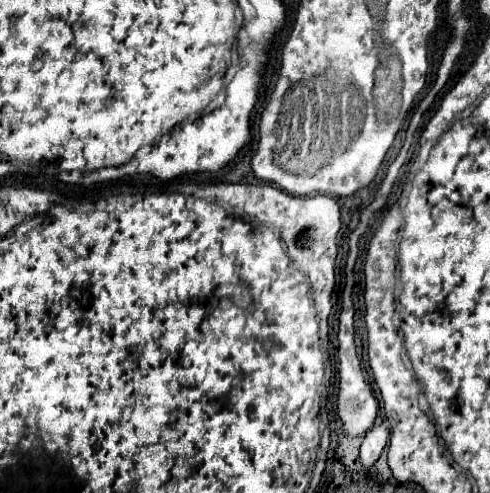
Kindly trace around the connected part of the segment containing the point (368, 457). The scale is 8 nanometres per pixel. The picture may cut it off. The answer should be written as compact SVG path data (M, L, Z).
M384 424L370 428L370 432L364 436L362 446L360 446L360 462L370 468L382 454L384 446L388 440L388 428Z

